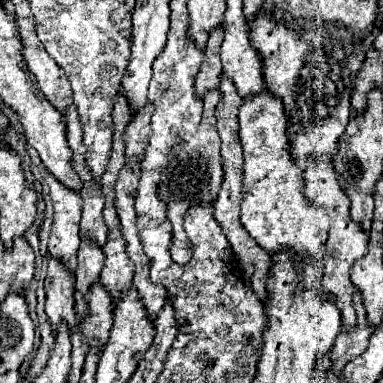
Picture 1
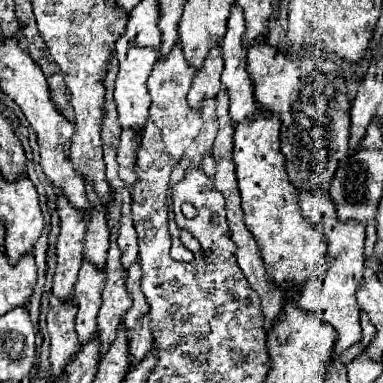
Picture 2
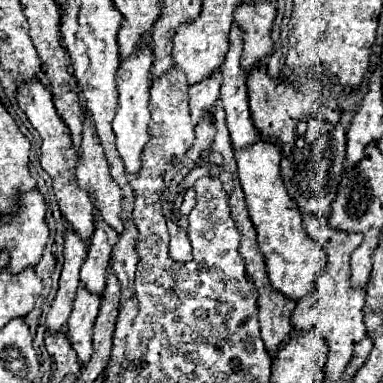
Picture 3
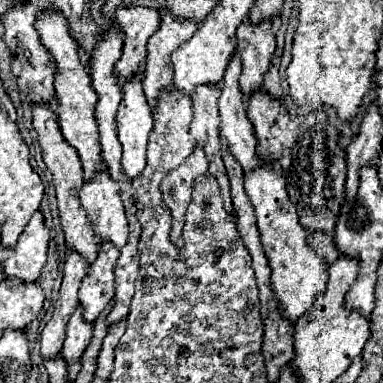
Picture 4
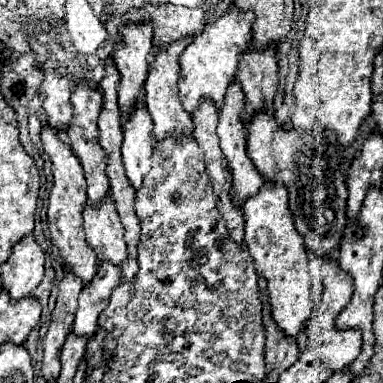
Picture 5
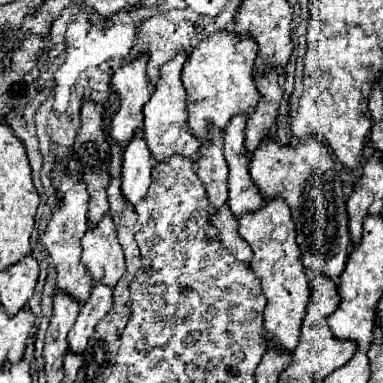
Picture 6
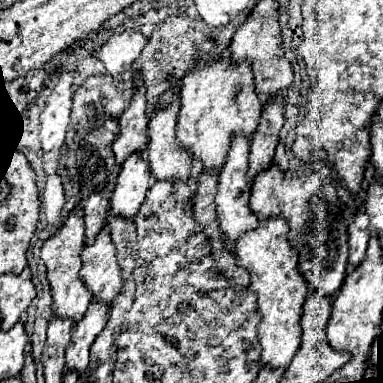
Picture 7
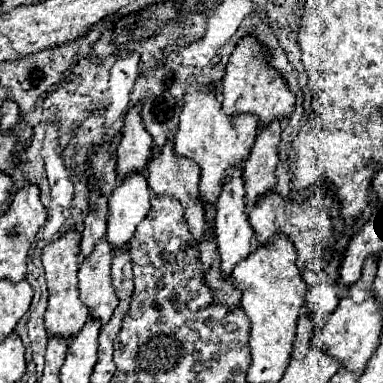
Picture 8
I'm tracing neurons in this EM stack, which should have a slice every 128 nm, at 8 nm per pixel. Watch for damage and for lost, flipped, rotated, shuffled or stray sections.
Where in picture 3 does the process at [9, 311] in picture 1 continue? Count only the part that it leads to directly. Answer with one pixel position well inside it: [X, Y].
[9, 365]

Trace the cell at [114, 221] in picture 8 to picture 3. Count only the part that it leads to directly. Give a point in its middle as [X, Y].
[131, 125]

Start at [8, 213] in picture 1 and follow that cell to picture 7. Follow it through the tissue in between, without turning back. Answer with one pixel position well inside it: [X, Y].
[15, 292]

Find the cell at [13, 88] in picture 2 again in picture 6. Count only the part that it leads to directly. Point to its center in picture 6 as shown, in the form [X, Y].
[70, 223]

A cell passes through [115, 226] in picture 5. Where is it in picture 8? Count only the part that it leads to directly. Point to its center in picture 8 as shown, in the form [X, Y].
[95, 289]

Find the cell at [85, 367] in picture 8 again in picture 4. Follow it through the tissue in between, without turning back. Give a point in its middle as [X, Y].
[98, 289]

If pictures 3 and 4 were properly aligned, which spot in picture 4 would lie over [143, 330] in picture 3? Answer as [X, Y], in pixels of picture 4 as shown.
[143, 330]

